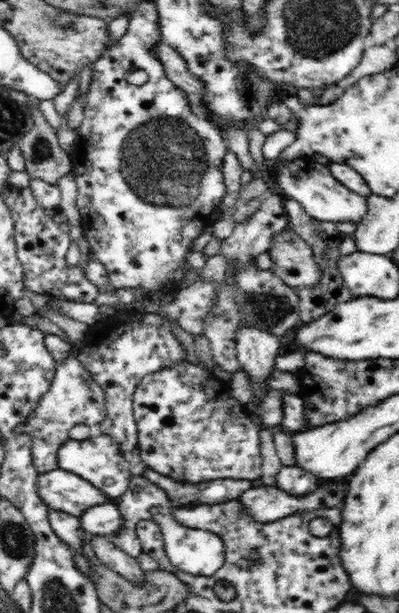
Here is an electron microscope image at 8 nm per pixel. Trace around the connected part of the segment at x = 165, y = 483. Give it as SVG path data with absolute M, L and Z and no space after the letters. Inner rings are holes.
M146 468L142 474L150 483L162 488L174 507L196 503L220 504L227 500L243 498L252 491L252 481L218 478L210 482L177 482L168 476Z

